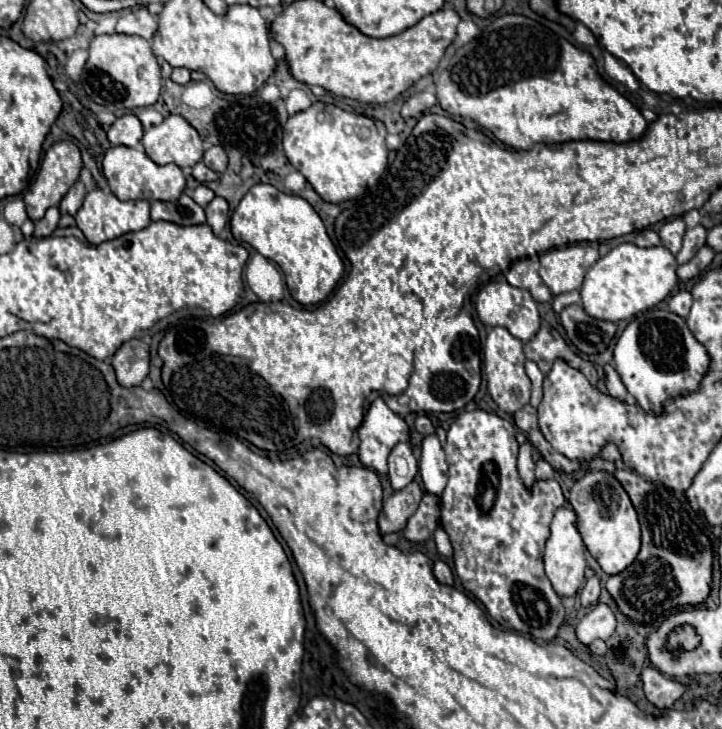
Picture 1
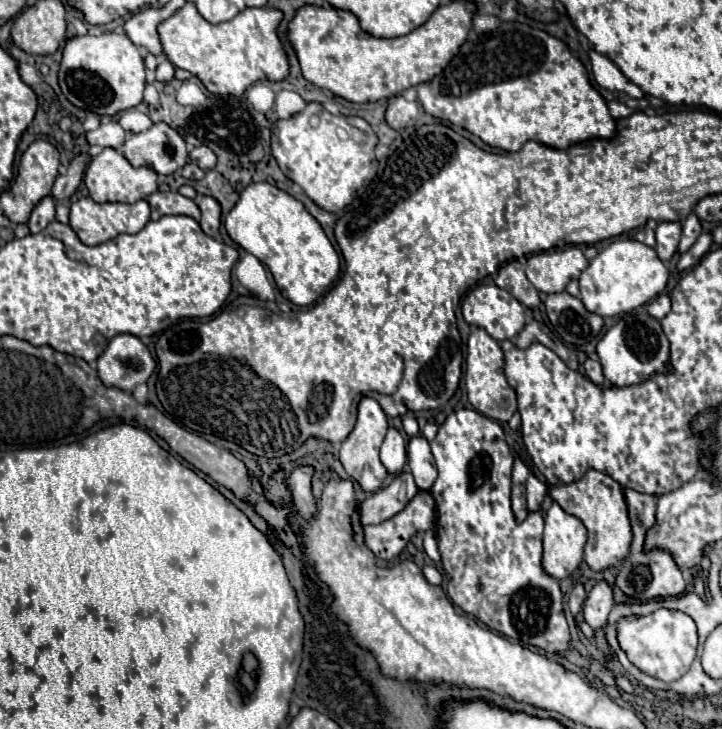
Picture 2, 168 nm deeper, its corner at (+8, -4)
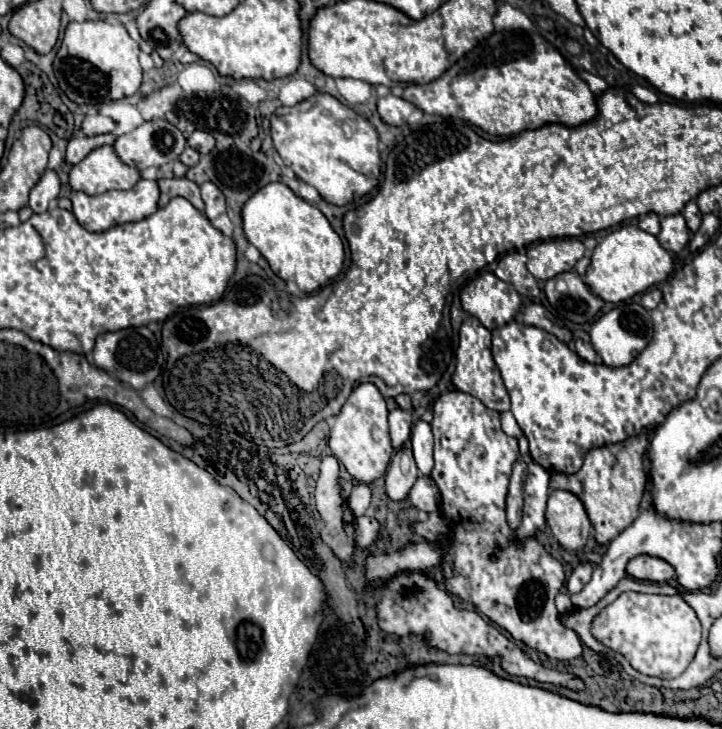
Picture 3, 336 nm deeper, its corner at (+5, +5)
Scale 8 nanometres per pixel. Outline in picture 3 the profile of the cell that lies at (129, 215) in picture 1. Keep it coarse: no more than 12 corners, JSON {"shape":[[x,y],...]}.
{"shape":[[157,181],[129,191],[71,195],[87,231],[141,221],[157,211]]}

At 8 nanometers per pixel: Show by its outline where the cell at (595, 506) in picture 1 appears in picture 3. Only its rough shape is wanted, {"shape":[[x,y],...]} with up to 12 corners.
{"shape":[[647,435],[597,447],[551,489],[581,499],[597,545],[639,515]]}

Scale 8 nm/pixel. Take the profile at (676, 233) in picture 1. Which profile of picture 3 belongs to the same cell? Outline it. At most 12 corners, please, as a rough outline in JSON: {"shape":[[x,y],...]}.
{"shape":[[681,213],[661,219],[657,239],[681,251],[691,235]]}

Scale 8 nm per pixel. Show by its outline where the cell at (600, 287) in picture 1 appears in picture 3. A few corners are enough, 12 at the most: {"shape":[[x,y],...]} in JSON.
{"shape":[[625,225],[593,251],[585,285],[621,303],[667,279],[671,255]]}

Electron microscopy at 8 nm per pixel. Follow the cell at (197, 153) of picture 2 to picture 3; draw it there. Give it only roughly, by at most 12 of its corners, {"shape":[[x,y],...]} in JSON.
{"shape":[[205,131],[189,137],[189,147],[201,155],[211,153],[215,139]]}

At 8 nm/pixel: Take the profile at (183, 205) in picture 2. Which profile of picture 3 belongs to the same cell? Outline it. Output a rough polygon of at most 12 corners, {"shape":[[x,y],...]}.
{"shape":[[159,179],[159,207],[185,197],[203,213],[203,199],[193,181]]}

